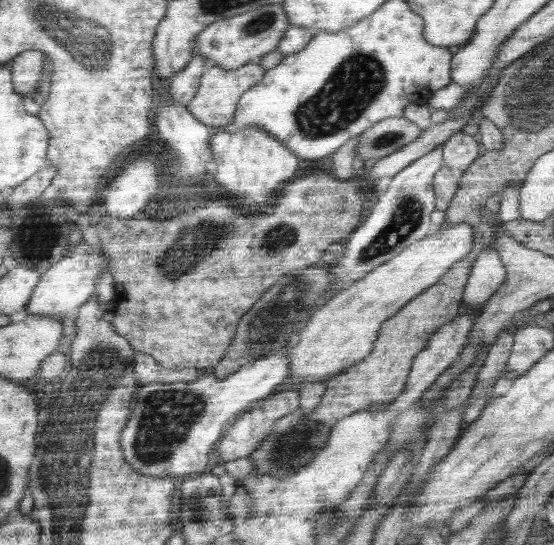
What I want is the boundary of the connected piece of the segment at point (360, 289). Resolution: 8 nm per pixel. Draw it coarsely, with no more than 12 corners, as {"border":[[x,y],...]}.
{"border":[[442,225],[319,307],[284,387],[365,359],[385,320],[473,248]]}

